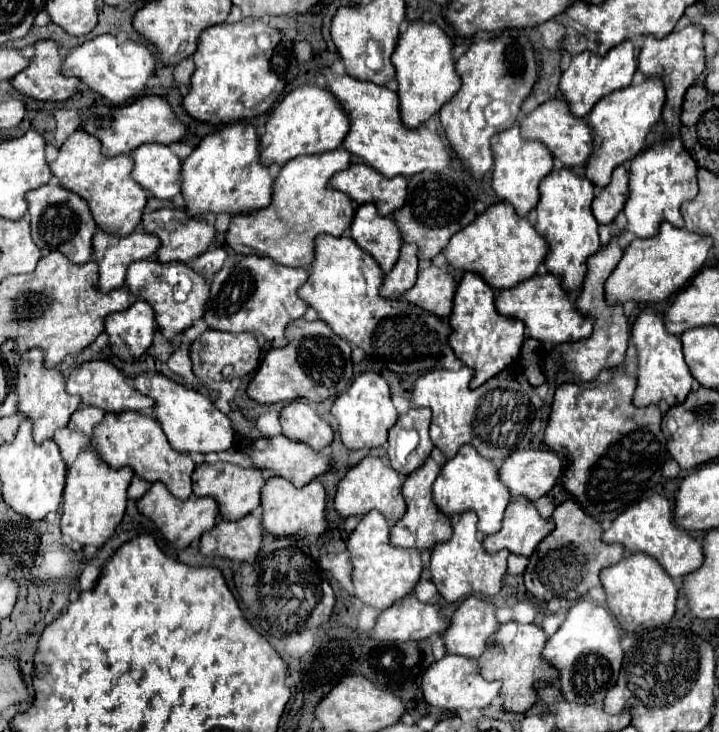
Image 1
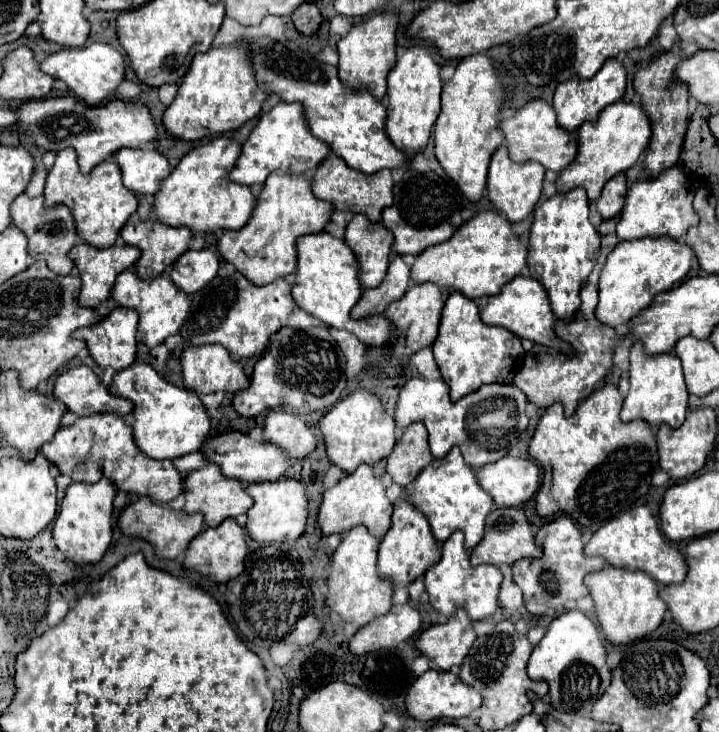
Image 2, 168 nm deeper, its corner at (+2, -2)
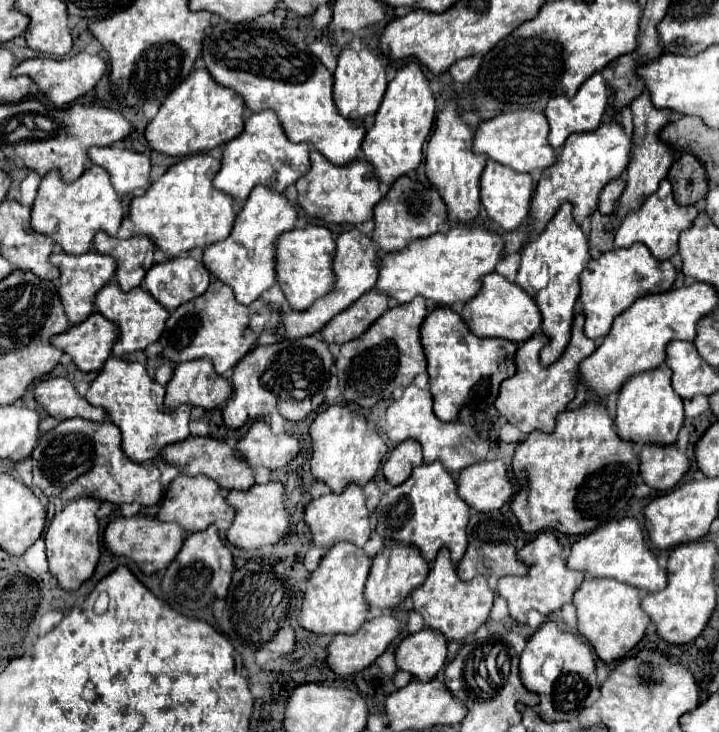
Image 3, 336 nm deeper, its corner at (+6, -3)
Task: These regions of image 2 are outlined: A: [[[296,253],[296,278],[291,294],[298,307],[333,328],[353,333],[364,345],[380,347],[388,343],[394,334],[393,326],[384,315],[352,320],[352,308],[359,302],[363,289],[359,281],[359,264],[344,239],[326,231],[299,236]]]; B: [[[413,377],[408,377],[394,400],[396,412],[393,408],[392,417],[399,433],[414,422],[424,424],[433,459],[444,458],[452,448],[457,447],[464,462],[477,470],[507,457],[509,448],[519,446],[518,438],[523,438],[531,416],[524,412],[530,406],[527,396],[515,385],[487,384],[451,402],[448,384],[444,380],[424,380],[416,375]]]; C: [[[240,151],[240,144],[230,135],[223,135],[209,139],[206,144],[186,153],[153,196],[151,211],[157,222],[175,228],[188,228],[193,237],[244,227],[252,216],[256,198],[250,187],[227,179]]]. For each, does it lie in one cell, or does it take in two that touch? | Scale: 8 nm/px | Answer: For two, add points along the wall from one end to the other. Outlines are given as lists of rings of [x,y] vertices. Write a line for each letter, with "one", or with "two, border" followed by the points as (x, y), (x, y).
A: one
B: one
C: one

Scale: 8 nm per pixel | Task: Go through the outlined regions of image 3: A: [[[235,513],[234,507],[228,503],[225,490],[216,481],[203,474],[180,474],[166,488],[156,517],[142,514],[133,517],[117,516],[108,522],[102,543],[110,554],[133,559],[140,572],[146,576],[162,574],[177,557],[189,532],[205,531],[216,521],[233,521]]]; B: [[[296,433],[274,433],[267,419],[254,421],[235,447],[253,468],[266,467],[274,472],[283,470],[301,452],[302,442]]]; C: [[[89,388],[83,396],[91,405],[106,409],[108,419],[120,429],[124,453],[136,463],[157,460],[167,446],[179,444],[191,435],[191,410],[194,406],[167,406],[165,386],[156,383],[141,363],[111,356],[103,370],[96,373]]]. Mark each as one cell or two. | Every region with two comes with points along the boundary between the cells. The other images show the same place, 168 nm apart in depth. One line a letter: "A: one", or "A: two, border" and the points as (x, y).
A: two, border (156, 518), (177, 522), (188, 532)
B: one
C: one

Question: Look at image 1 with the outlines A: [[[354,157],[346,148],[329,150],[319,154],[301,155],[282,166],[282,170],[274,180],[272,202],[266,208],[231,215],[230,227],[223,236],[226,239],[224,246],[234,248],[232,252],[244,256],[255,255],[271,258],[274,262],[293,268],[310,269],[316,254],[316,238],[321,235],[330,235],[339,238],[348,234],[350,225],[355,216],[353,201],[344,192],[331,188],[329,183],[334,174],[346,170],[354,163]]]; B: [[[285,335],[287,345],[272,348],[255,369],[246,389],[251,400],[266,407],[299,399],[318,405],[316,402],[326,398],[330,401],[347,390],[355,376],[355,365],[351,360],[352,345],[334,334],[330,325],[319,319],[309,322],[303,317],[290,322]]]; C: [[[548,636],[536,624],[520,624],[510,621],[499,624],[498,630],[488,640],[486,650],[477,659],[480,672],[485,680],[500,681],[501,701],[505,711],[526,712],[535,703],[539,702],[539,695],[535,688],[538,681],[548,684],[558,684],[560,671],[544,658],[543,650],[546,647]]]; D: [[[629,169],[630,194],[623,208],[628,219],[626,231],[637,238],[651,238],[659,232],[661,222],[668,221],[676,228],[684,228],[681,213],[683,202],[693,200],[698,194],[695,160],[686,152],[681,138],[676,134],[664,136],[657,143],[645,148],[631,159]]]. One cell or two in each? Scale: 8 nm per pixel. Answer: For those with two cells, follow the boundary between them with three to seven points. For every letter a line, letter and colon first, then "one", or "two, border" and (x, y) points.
A: one
B: one
C: one
D: one

